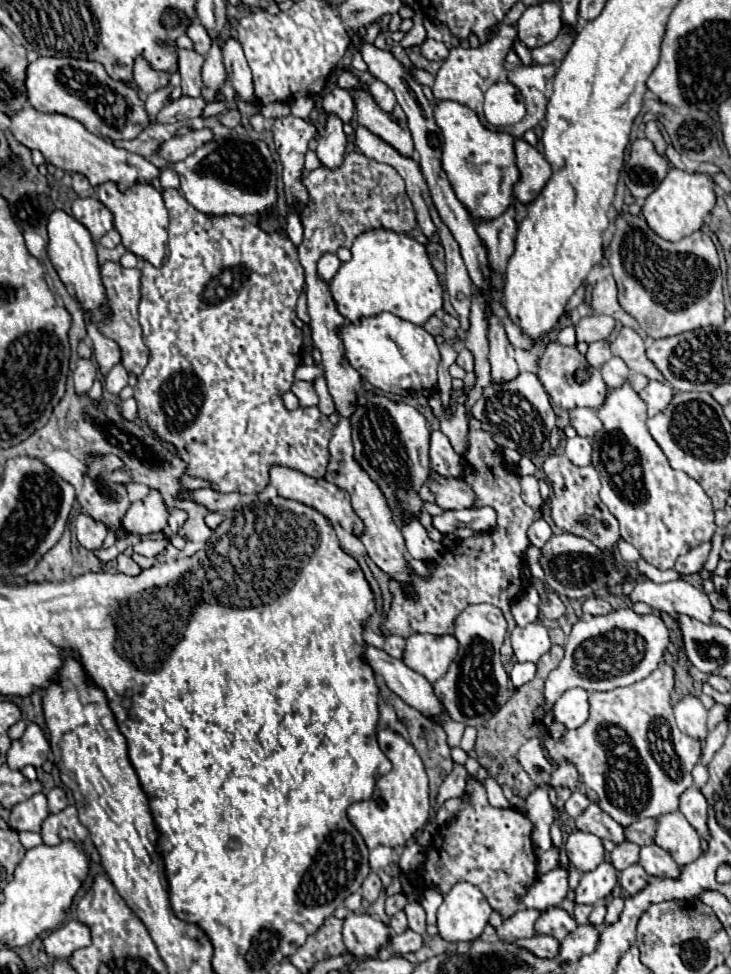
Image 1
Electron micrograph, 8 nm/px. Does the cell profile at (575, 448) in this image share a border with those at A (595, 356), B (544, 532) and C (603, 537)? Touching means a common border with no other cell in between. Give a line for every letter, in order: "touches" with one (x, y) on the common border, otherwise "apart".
A: apart
B: apart
C: touches (573, 462)

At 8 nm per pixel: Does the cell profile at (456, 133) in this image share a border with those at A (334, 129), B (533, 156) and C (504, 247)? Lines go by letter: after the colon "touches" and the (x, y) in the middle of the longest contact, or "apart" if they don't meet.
A: apart
B: touches (517, 169)
C: touches (499, 215)

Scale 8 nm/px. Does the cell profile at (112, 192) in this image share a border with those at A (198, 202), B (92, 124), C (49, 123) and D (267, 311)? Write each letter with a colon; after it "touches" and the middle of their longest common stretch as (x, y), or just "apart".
A: apart
B: apart
C: touches (119, 189)
D: touches (167, 234)

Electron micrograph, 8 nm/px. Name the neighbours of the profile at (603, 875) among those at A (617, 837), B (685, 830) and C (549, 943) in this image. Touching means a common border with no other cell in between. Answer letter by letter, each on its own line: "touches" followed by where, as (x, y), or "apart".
A: apart
B: apart
C: apart

